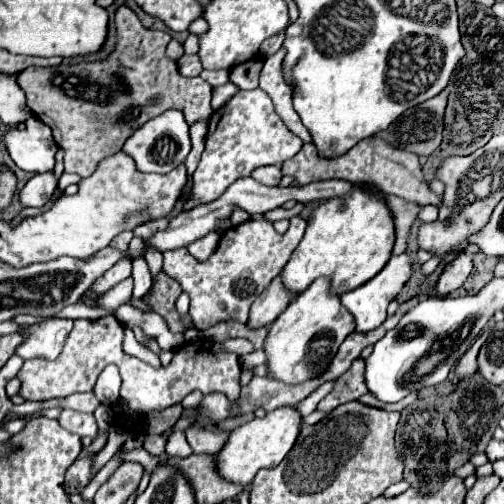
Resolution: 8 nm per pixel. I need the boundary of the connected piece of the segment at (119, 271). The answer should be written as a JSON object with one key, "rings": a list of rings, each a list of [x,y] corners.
{"rings":[[[119,260],[115,266],[111,266],[99,280],[95,280],[95,284],[91,286],[97,294],[101,294],[101,292],[105,292],[105,290],[109,290],[109,288],[113,288],[117,282],[121,282],[121,280],[125,280],[127,276],[131,276],[131,260]]]}

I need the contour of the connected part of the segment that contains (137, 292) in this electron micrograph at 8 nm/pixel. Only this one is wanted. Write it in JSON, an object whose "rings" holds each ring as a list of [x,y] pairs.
{"rings":[[[143,257],[132,261],[132,278],[134,280],[132,295],[135,298],[143,298],[152,286],[152,277]]]}

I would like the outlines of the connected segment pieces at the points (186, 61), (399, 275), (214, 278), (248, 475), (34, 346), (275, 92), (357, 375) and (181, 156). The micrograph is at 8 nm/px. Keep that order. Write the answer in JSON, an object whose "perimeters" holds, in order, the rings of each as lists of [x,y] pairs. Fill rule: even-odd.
{"perimeters":[[[[184,54],[178,61],[178,67],[180,73],[185,77],[199,76],[199,74],[203,70],[200,58],[197,54]]],[[[407,254],[393,256],[377,276],[373,276],[363,286],[359,286],[359,288],[355,288],[351,292],[345,292],[341,296],[341,304],[355,316],[355,332],[369,332],[369,330],[377,328],[379,324],[383,324],[383,320],[387,318],[389,302],[401,292],[403,284],[409,280],[409,276],[411,276],[411,260],[409,260],[409,256]]],[[[293,216],[289,230],[285,234],[277,234],[273,224],[267,220],[247,220],[241,226],[225,230],[217,250],[203,262],[191,256],[187,248],[163,252],[163,270],[173,276],[191,298],[189,316],[193,326],[207,330],[223,320],[247,322],[249,306],[281,272],[283,264],[287,264],[291,252],[303,238],[305,226],[307,222],[301,216]]],[[[283,406],[265,414],[263,418],[253,418],[251,422],[235,428],[229,434],[227,442],[221,446],[221,450],[215,454],[215,470],[227,482],[235,482],[241,486],[251,484],[251,480],[261,468],[273,468],[287,456],[287,452],[297,440],[299,422],[301,416],[295,412],[295,408]]],[[[47,318],[31,326],[21,326],[23,342],[17,346],[15,352],[23,360],[29,358],[53,360],[55,356],[59,356],[71,328],[73,320],[69,318]]],[[[283,48],[275,56],[269,56],[265,60],[261,76],[259,76],[259,88],[269,94],[269,98],[275,104],[275,112],[285,122],[285,126],[293,134],[297,134],[303,142],[311,142],[309,130],[303,126],[299,114],[295,112],[295,108],[291,104],[293,92],[291,92],[291,86],[281,76],[281,60],[283,60]]],[[[357,358],[353,362],[353,366],[347,370],[347,374],[343,374],[333,392],[329,392],[317,406],[317,412],[331,412],[333,408],[337,408],[339,404],[343,402],[351,402],[351,400],[359,400],[365,392],[367,392],[367,386],[365,386],[365,360],[363,358]]],[[[167,110],[155,118],[151,118],[147,124],[137,128],[129,140],[125,142],[123,150],[135,160],[137,168],[141,172],[157,172],[157,174],[167,174],[179,164],[185,162],[189,150],[191,150],[191,140],[189,140],[189,124],[185,122],[183,112],[179,110]],[[173,154],[173,158],[169,158]]]]}

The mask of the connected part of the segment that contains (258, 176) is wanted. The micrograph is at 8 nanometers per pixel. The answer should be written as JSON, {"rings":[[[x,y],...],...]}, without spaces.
{"rings":[[[261,166],[261,168],[255,168],[255,172],[251,172],[251,176],[265,186],[277,186],[283,174],[281,174],[279,166]]]}

